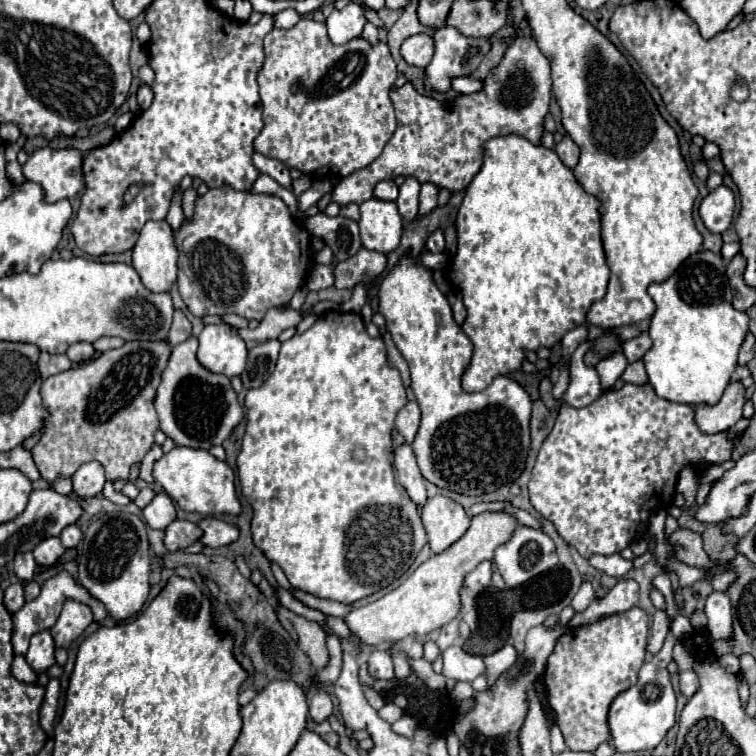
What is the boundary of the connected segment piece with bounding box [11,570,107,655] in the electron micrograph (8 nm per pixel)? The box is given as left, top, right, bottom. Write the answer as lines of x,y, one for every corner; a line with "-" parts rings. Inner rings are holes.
63,570
63,572
59,572
59,574
53,576
53,578
49,578
49,580
43,584
41,594
39,594
35,600
27,602
19,612
13,614
13,640
11,640
11,642
13,642
13,648
15,648
15,655
27,654
27,648
29,648
29,640
31,640
31,636
37,634
37,632
49,630
49,628
57,622
59,612
61,612
61,606
63,606
65,600
79,600
79,602
87,604
87,606
91,608
91,612
93,612
93,616
95,616
97,622
103,622
105,616
107,616
105,606
103,606
99,600
95,600
95,598
93,598
93,596
91,596
81,584
77,584
77,580
75,580
69,572

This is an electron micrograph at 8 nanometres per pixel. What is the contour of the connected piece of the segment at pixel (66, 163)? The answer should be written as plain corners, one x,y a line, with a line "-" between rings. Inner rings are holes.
35,150
23,164
23,176
43,188
47,202
73,198
83,188
81,152
77,150

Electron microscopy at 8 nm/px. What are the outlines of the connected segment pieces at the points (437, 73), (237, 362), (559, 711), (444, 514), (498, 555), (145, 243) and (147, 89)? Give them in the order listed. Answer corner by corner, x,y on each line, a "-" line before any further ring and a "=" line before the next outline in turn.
445,26
435,34
435,54
427,70
427,88
445,92
453,76
469,76
477,70
481,58
491,50
489,38
469,38
455,28
=
209,324
199,338
197,360
215,374
239,376
245,368
247,348
237,332
227,324
=
635,606
623,614
603,618
595,624
571,628
557,640
555,650
547,660
545,684
549,694
549,706
553,708
557,716
557,726
561,728
565,736
565,744
571,750
593,752
601,742
609,740
609,728
607,728
609,704
619,692
627,690
637,682
637,672
643,666
643,658
645,658
647,636
649,636
649,616
=
433,496
421,508
421,520
427,530
429,546
435,554
447,550
469,528
469,516
463,506
447,496
=
517,526
511,540
507,540
505,544
501,544
497,550
495,550
495,564
497,564
497,570
501,572
505,584
509,588
515,588
515,586
521,586
523,582
527,582
529,578
553,568
559,560
557,560
557,552
555,552
555,544
553,540
539,528
529,528
529,526
=
149,220
133,248
133,268
151,292
171,292
177,280
177,248
165,220
=
143,84
143,86
139,88
139,92
137,92
137,102
139,102
141,110
147,110
147,108
151,106
151,102
153,102
153,90
151,90
151,86

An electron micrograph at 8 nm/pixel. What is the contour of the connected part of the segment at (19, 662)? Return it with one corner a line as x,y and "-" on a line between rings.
15,656
13,660
13,666
11,666
11,672
17,680
25,682
25,684
35,684
37,682
37,674
29,668
29,664
25,662
23,656

